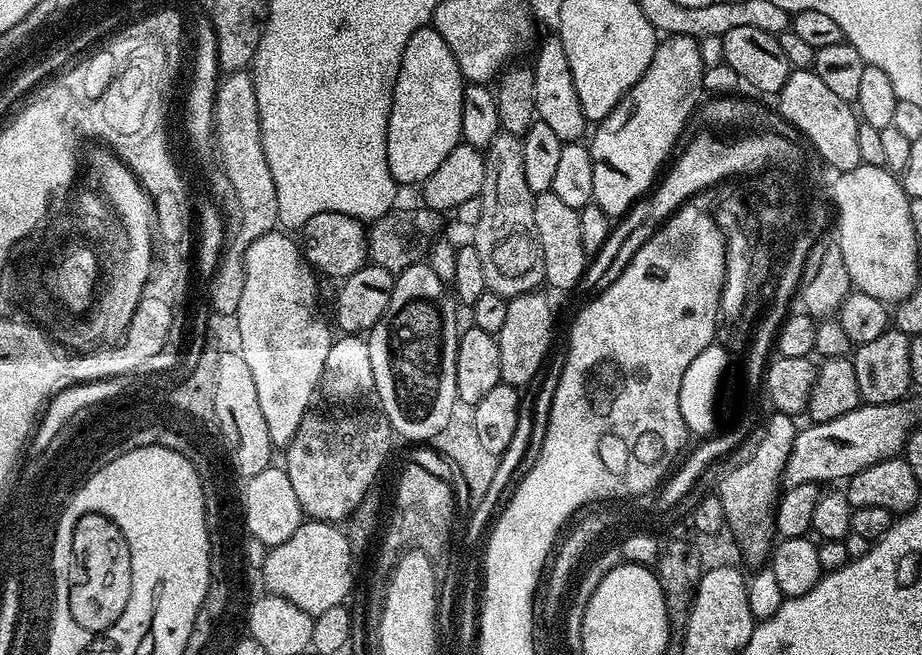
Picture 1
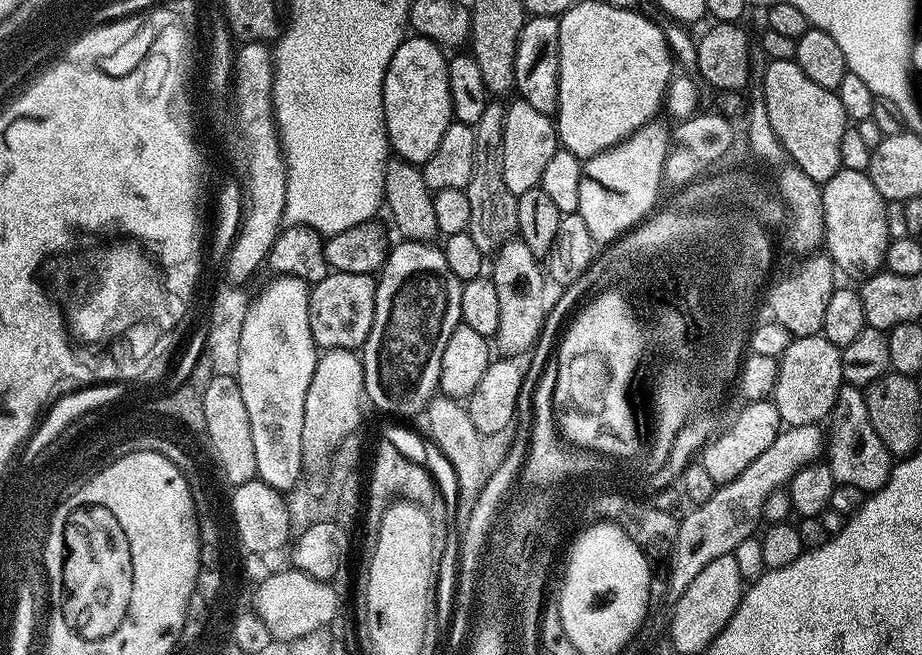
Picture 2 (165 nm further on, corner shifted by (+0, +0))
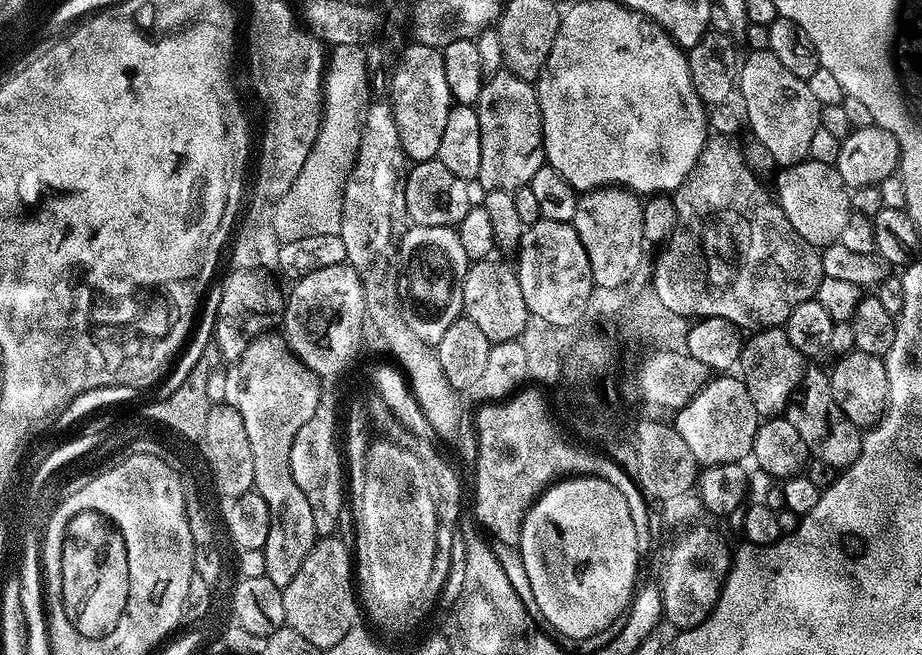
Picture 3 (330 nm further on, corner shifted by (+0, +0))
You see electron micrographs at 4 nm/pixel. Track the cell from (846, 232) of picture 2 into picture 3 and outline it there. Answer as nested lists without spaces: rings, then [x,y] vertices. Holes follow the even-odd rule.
[[[809,158],[804,163],[787,169],[783,175],[778,199],[780,208],[786,218],[790,218],[794,230],[798,230],[806,242],[817,246],[837,243],[854,213],[852,200],[848,197],[850,189],[840,177],[839,170],[835,166],[823,165],[822,162]]]

